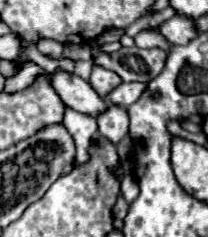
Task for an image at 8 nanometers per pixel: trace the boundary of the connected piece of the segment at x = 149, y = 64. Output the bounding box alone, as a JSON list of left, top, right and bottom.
[92,46,166,82]

